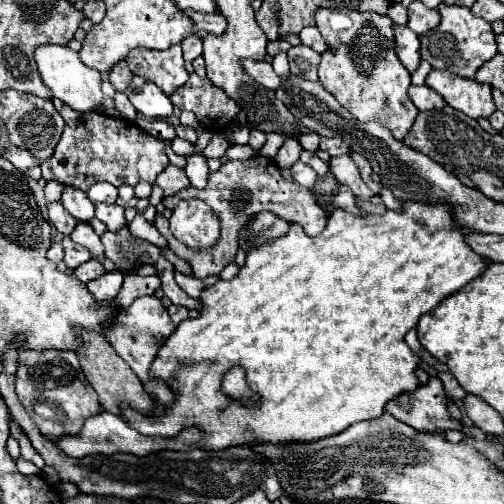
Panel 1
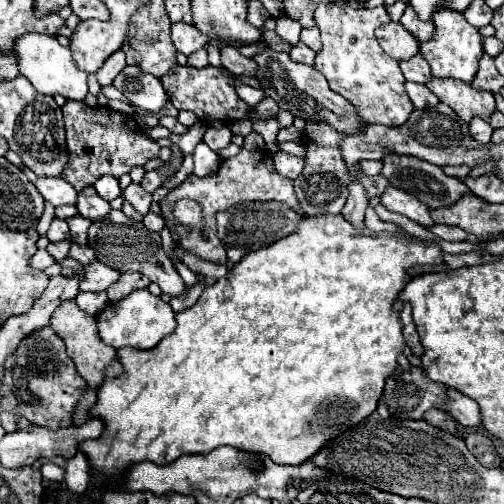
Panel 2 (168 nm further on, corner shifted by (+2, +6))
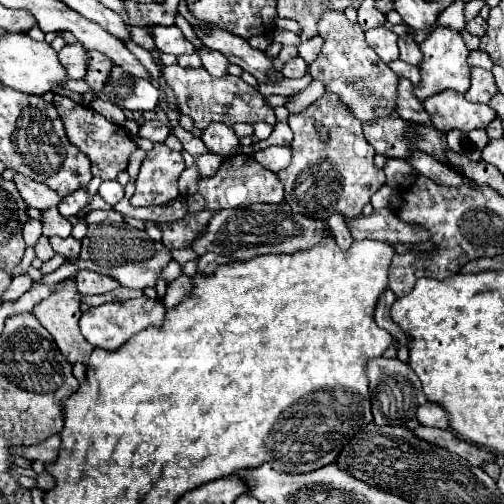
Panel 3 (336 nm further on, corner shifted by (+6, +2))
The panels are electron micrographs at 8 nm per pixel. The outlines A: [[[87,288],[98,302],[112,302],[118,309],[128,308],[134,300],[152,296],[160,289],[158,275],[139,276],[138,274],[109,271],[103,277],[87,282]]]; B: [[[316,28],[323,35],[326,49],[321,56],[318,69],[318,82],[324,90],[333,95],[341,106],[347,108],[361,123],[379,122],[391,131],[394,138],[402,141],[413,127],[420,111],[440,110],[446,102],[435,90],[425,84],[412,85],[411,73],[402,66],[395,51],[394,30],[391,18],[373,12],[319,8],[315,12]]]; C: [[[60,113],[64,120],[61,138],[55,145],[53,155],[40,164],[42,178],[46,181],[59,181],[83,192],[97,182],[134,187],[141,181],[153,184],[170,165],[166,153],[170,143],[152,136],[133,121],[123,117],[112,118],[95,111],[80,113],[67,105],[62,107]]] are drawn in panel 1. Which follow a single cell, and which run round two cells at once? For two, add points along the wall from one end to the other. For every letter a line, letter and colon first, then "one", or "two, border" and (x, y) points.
A: two, border (124, 273), (122, 285), (114, 300)
B: two, border (412, 85), (407, 90), (408, 97), (420, 110)
C: one

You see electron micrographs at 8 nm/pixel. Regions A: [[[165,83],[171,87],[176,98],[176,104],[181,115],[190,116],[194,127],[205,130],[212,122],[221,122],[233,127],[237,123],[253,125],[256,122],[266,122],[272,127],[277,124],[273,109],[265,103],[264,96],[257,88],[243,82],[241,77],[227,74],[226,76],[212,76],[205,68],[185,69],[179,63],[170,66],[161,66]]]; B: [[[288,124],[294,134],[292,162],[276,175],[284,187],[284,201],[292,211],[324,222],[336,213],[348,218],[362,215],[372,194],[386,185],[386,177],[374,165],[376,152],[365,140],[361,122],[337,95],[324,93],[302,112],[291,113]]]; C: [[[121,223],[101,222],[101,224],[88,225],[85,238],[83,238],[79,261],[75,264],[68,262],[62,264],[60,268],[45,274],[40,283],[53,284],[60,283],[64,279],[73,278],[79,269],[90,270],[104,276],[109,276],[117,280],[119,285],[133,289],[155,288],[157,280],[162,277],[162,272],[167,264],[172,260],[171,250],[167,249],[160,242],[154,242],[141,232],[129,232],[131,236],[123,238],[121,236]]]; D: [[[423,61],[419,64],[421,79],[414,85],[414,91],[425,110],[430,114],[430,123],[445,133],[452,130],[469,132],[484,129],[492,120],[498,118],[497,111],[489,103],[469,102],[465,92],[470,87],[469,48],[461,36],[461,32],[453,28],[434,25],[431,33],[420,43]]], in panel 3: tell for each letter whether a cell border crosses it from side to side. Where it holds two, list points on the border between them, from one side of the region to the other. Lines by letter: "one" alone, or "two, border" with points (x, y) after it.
A: one
B: one
C: one
D: two, border (463, 95), (454, 88), (447, 88), (432, 93), (422, 101)

